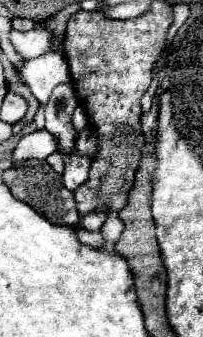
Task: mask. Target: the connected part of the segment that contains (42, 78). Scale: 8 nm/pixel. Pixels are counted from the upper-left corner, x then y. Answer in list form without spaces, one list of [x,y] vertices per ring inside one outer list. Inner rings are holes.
[[[49,52],[39,58],[31,58],[25,62],[19,74],[31,88],[33,96],[41,102],[41,106],[47,106],[55,86],[71,82],[69,66],[65,62],[63,52]]]

